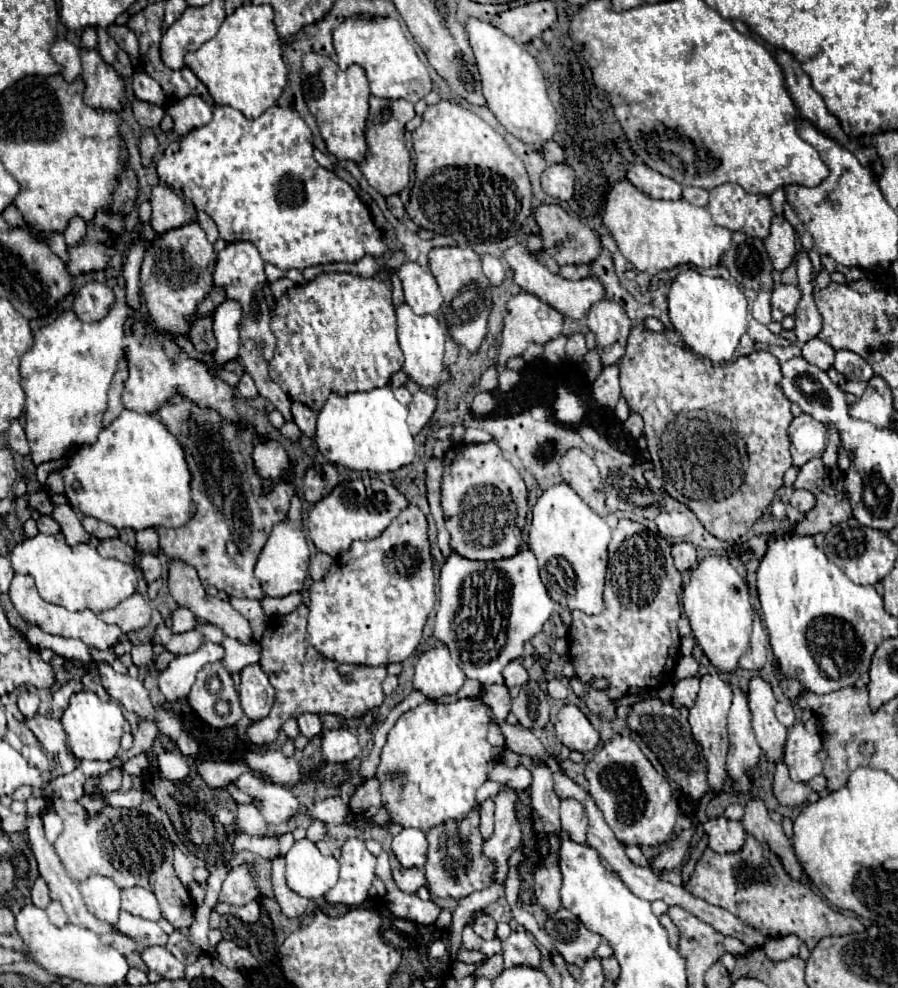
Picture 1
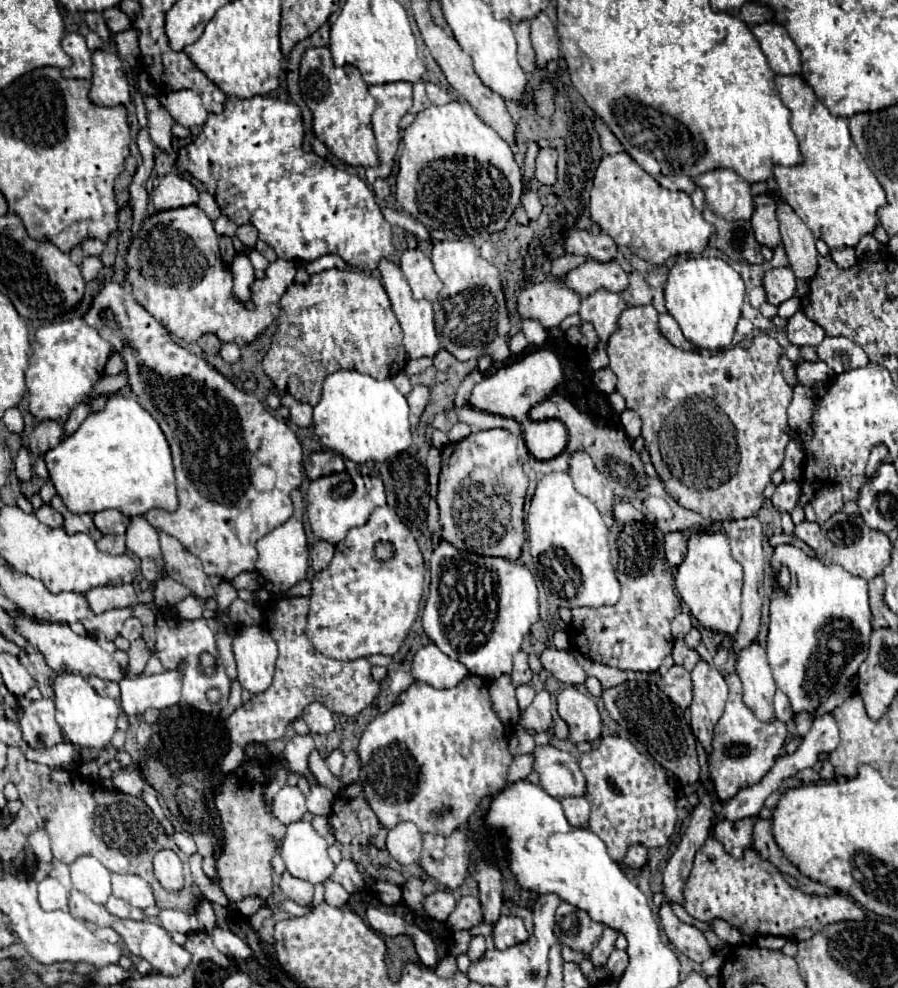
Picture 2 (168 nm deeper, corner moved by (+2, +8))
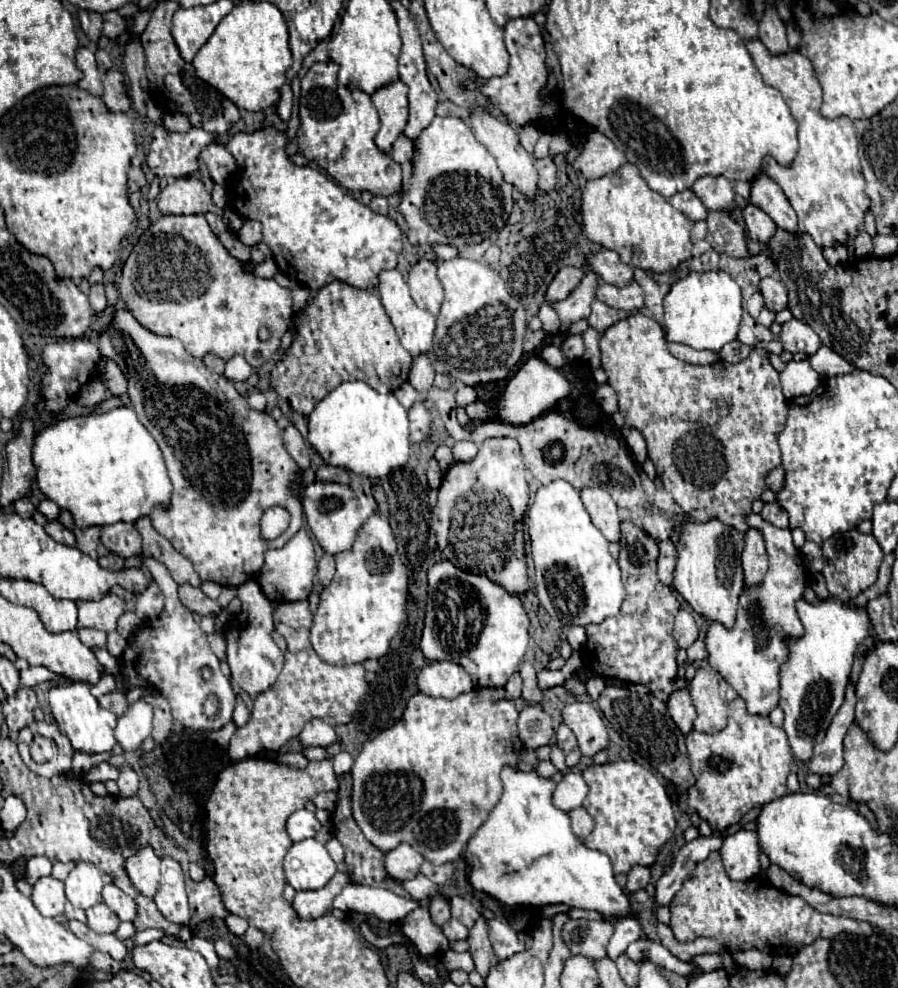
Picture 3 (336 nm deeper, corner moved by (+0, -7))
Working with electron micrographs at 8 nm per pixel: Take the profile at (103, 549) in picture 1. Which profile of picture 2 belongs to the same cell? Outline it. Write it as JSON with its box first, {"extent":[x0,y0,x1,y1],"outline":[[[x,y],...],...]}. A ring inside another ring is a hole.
{"extent":[97,536,125,554],"outline":[[[103,536],[99,542],[97,542],[97,548],[107,552],[107,554],[125,554],[125,536]]]}

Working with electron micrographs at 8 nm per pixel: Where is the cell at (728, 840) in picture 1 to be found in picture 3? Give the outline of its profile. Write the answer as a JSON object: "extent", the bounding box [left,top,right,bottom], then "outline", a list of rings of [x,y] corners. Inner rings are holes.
{"extent":[719,829,759,881],"outline":[[[741,829],[735,835],[725,837],[719,853],[725,871],[733,881],[747,881],[759,875],[759,843],[755,831]]]}

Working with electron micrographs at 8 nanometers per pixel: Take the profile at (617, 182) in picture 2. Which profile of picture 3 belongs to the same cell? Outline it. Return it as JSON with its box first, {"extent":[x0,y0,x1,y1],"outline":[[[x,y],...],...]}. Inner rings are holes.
{"extent":[581,163,691,273],"outline":[[[625,163],[617,171],[599,179],[587,181],[583,189],[581,213],[589,241],[617,251],[621,261],[631,267],[665,273],[691,259],[691,219],[671,207],[663,195],[651,191],[639,169],[631,163]]]}

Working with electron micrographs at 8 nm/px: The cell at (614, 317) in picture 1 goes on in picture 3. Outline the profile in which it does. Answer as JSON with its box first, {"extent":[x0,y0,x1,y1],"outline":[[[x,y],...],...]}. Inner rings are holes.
{"extent":[589,301,627,335],"outline":[[[595,301],[593,305],[591,305],[591,315],[589,315],[589,327],[593,327],[599,335],[603,335],[611,325],[615,325],[617,321],[621,321],[621,319],[625,319],[627,317],[627,313],[625,311],[621,311],[621,309],[613,309],[613,307],[609,307],[609,305],[605,305],[605,303],[601,303],[601,301]]]}

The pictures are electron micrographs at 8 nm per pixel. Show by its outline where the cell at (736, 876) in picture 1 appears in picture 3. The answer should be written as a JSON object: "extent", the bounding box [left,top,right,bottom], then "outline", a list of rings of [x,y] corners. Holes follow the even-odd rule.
{"extent":[669,853,873,957],"outline":[[[711,853],[705,861],[697,863],[695,871],[691,877],[683,883],[679,889],[679,895],[669,905],[671,909],[671,923],[669,927],[675,933],[677,941],[693,941],[697,937],[711,937],[717,939],[727,951],[749,951],[749,949],[759,949],[767,951],[773,955],[789,955],[793,957],[799,949],[811,945],[819,937],[835,937],[843,931],[855,933],[855,935],[871,935],[873,929],[865,921],[857,921],[851,917],[835,917],[835,915],[825,915],[809,907],[801,897],[789,897],[787,893],[771,887],[765,879],[751,879],[751,881],[731,881],[721,865],[721,855]]]}

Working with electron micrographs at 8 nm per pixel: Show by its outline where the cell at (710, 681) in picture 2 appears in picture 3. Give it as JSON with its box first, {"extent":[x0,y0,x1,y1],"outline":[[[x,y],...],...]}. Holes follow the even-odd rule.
{"extent":[689,669,727,733],"outline":[[[697,669],[689,691],[697,709],[693,729],[699,733],[719,733],[727,725],[727,703],[719,695],[719,675],[715,671]]]}

